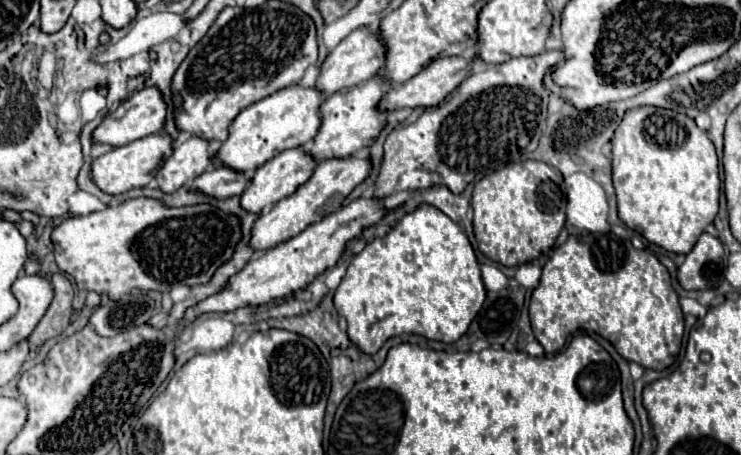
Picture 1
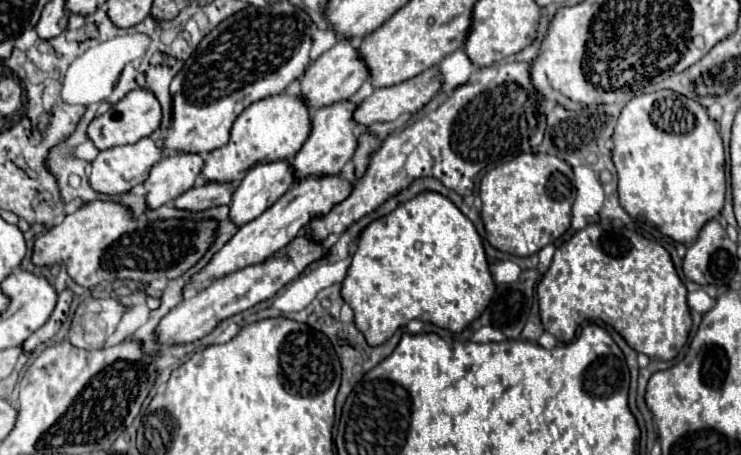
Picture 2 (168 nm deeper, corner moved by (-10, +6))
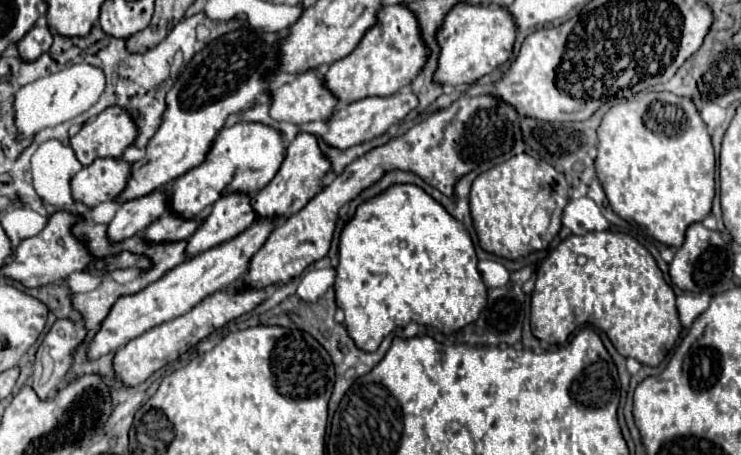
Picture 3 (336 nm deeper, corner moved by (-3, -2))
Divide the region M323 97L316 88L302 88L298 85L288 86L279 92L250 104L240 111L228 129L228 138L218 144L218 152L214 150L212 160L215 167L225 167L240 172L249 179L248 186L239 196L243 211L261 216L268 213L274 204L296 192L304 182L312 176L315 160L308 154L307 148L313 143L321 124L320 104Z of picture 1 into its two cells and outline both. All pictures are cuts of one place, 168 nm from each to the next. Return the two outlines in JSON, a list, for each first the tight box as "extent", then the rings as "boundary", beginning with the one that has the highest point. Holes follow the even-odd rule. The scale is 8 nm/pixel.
[{"extent":[212,85,323,178],"boundary":[[[292,85],[250,104],[239,112],[230,125],[226,141],[216,146],[218,152],[214,150],[212,155],[214,166],[230,168],[249,178],[256,169],[280,152],[293,148],[308,148],[320,128],[319,108],[323,99],[316,88]]]},{"extent":[239,148,315,216],"boundary":[[[293,148],[280,152],[278,156],[256,169],[253,175],[248,178],[248,186],[244,189],[242,195],[239,196],[240,206],[243,211],[257,216],[268,213],[274,207],[274,204],[294,194],[296,189],[312,176],[314,168],[315,160],[308,154],[307,148]]]}]

